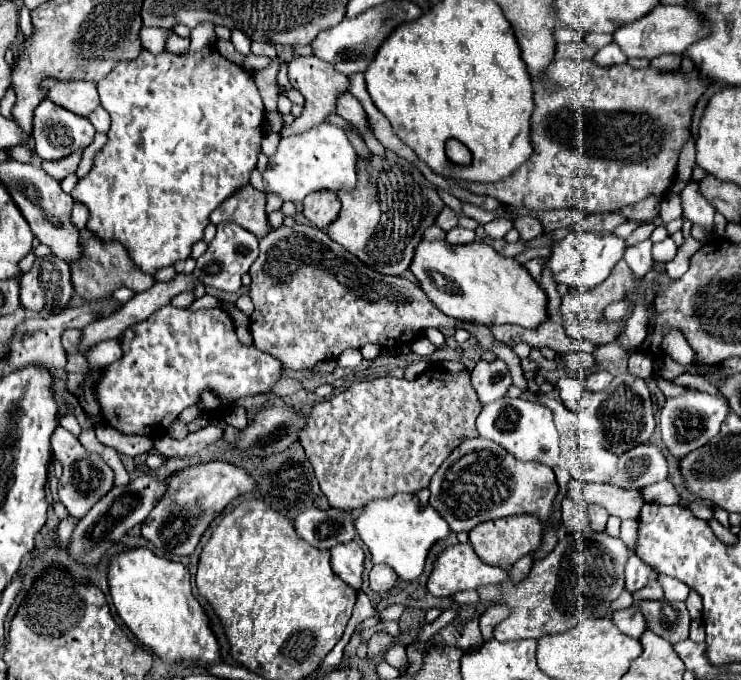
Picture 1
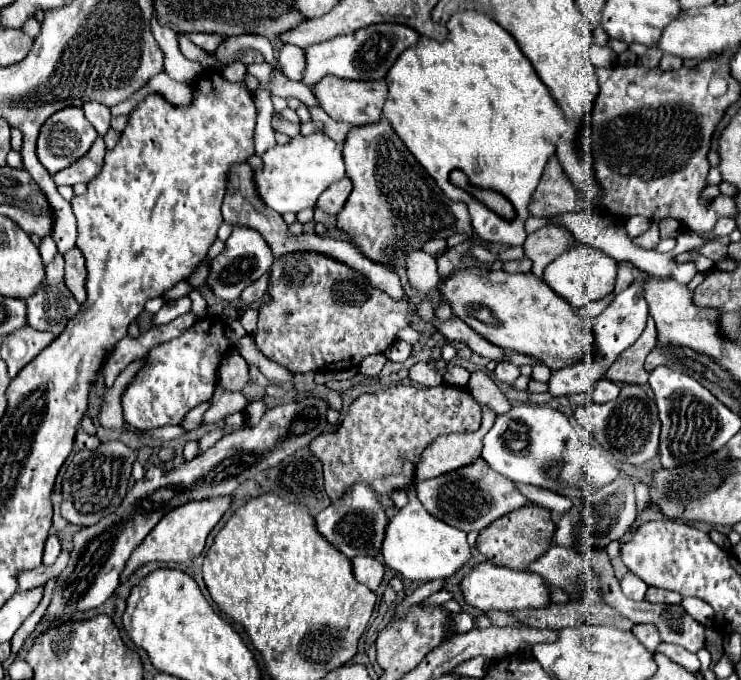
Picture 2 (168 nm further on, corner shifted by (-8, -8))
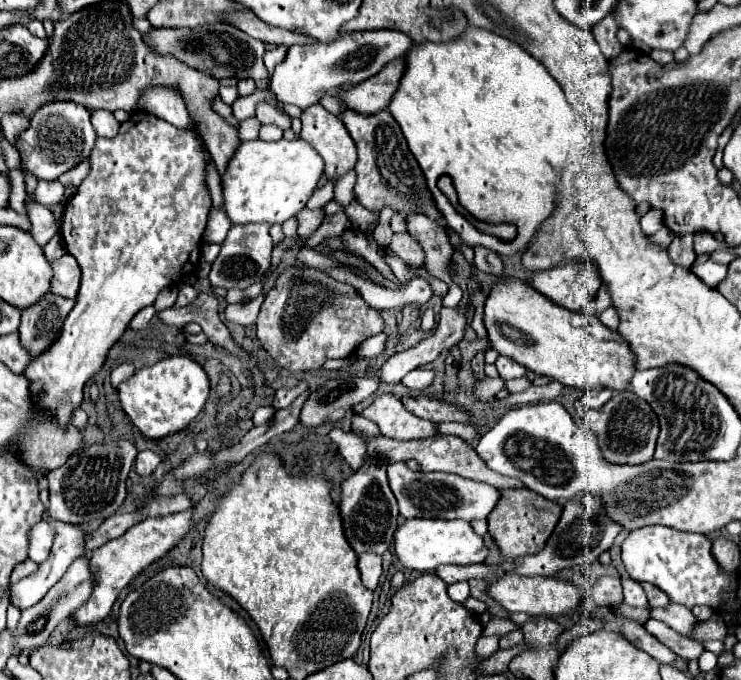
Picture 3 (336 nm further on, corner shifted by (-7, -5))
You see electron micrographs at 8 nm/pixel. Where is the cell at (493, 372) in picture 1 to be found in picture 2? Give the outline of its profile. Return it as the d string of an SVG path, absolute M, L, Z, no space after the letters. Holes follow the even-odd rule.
M499 362L493 374L495 374L495 380L505 382L505 384L513 384L519 378L519 366L515 366L511 362Z

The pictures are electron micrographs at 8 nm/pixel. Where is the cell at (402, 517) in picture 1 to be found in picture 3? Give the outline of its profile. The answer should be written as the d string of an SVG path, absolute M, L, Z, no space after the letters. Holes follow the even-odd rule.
M408 519L402 527L398 527L394 535L394 551L408 569L420 573L432 573L438 565L452 563L452 565L472 565L484 563L488 557L488 547L484 539L476 535L470 523L462 519L454 521L440 521L440 519Z

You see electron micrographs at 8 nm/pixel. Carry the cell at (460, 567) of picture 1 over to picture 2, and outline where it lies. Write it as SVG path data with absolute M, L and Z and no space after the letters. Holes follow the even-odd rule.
M479 562L471 568L469 574L459 584L461 594L467 604L479 608L479 610L519 610L519 608L543 608L549 600L549 590L545 588L545 580L539 574L531 572L517 572L503 566L495 566L491 562Z

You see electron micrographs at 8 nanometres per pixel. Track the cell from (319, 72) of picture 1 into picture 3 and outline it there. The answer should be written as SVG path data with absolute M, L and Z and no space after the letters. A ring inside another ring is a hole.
M406 57L394 59L394 63L388 63L378 75L366 79L358 87L352 87L350 91L340 93L340 97L346 101L346 105L358 113L372 115L388 107L392 101L392 95L398 89L398 83L406 69Z

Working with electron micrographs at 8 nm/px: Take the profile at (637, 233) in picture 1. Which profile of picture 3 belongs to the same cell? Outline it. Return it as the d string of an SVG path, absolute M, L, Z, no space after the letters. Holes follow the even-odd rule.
M600 287L600 289L598 289L594 303L596 303L596 315L600 315L604 309L608 309L608 307L610 307L610 295L608 295L608 291L606 291L604 287Z

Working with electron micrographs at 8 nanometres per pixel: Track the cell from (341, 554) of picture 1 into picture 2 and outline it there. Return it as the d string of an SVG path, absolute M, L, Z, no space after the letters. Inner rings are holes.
M355 556L351 562L355 580L375 592L383 578L383 564L371 556Z

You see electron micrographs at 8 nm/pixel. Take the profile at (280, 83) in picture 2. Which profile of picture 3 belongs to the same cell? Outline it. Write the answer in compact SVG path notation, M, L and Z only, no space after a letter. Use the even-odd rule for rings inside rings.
M324 97L320 103L334 115L340 115L340 111L344 109L344 101L340 97Z

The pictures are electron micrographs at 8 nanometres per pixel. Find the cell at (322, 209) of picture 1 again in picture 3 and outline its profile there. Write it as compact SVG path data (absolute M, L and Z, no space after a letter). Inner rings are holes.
M310 105L308 109L304 109L300 119L302 119L302 135L300 137L304 141L308 141L318 151L318 155L324 159L328 179L340 179L348 169L352 169L356 165L356 145L350 139L340 117L328 113L322 105Z

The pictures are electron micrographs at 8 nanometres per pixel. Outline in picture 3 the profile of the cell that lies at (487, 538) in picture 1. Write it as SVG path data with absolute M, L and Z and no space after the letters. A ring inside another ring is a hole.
M526 487L520 489L506 489L500 491L500 501L496 505L496 509L492 511L492 515L488 517L488 531L494 537L494 541L498 543L500 551L504 557L508 559L522 559L526 555L534 555L538 553L550 533L554 531L558 519L560 519L562 507Z

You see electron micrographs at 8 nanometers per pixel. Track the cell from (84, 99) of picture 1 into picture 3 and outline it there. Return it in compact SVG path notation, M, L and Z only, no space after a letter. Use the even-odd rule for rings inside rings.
M94 111L92 125L94 125L98 137L106 137L106 139L112 139L114 135L118 135L118 127L120 127L120 123L116 121L116 117L110 111Z

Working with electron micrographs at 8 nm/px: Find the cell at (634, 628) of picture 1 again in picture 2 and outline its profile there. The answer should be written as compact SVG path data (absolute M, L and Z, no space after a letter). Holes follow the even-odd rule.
M637 624L631 628L631 632L635 634L635 638L653 654L655 652L655 646L661 644L661 638L659 638L659 632L653 624Z

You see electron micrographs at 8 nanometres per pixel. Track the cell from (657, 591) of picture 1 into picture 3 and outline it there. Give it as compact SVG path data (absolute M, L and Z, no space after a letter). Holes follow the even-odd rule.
M642 583L642 587L644 587L644 591L646 591L646 597L648 597L650 607L666 607L666 605L670 605L668 595L666 595L664 591L660 591L658 587L654 587L654 585L650 585L650 583Z

